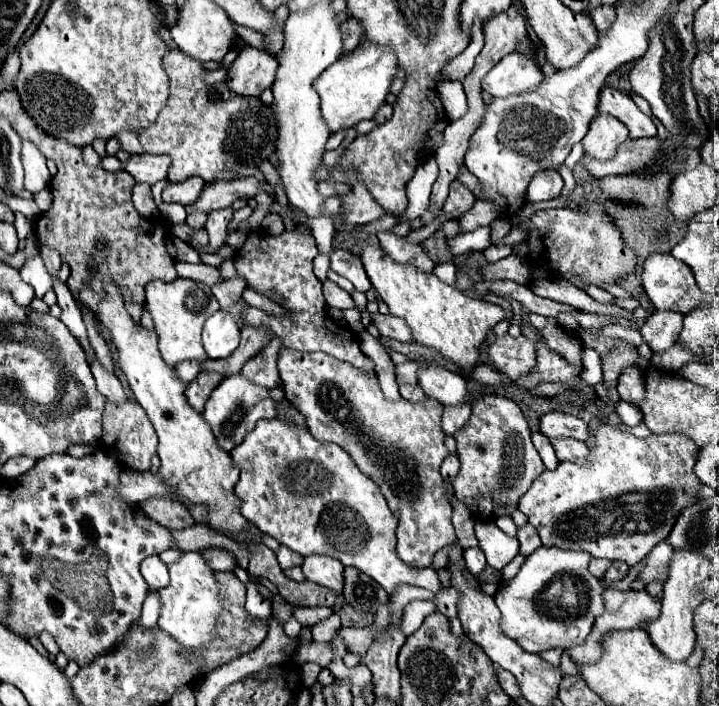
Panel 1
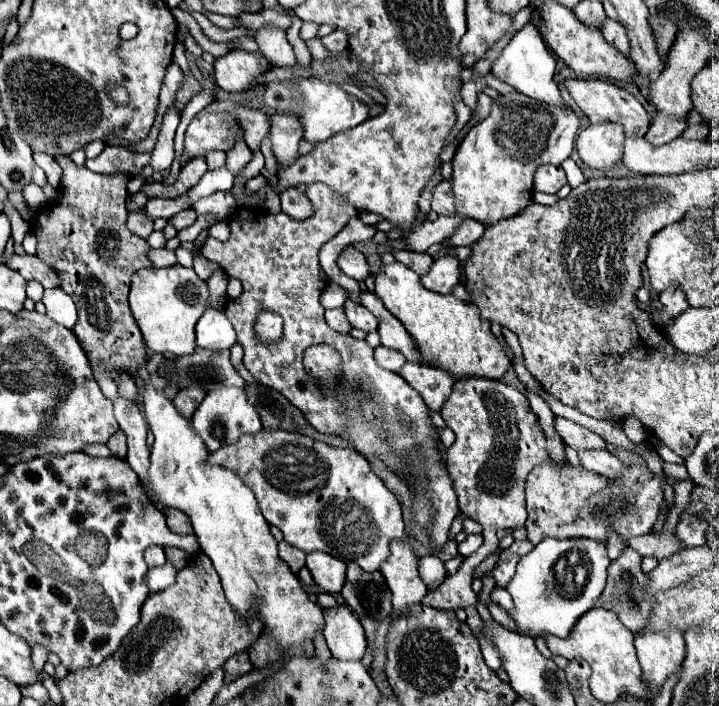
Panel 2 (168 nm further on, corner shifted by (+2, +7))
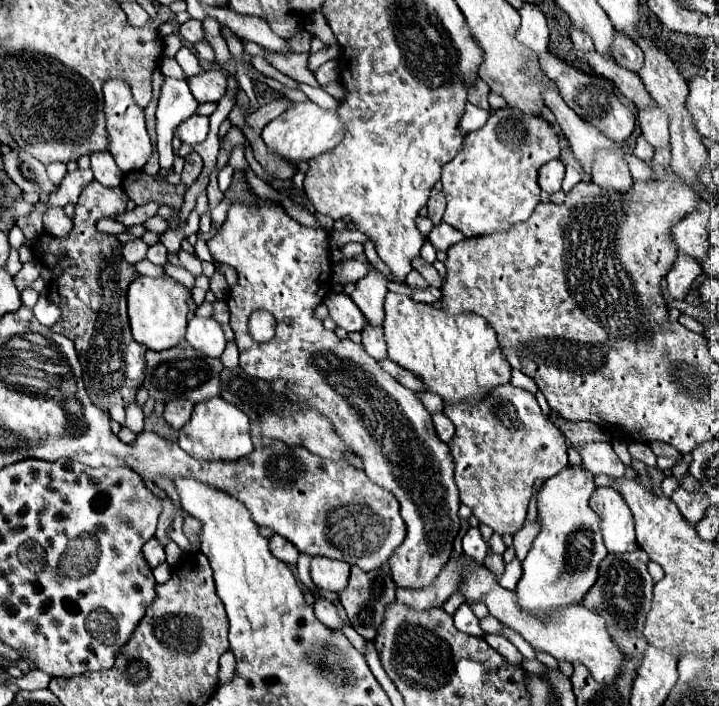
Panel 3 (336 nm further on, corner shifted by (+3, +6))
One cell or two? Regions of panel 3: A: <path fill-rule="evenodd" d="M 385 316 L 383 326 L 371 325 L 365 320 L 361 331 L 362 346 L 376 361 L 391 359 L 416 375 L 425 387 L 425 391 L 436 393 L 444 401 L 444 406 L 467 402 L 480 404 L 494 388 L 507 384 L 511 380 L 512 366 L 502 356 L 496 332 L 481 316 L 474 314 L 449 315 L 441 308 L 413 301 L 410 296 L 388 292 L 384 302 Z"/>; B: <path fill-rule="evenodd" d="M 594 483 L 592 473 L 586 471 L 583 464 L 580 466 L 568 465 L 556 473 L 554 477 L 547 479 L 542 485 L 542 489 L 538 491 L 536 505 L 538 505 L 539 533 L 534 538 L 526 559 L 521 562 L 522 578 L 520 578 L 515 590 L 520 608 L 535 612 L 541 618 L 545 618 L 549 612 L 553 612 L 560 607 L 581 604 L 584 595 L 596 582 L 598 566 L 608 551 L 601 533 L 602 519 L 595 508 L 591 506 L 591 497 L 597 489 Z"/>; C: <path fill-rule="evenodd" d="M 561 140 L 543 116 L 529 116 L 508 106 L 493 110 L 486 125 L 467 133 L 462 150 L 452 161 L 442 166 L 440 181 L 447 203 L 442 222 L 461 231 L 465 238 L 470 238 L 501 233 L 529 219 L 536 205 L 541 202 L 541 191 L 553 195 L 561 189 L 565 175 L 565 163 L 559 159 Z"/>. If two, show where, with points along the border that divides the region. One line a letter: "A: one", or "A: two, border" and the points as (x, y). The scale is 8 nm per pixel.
A: two, border (383, 326), (385, 342), (387, 358)
B: one
C: two, border (558, 158), (546, 162), (537, 171), (537, 184), (541, 190)

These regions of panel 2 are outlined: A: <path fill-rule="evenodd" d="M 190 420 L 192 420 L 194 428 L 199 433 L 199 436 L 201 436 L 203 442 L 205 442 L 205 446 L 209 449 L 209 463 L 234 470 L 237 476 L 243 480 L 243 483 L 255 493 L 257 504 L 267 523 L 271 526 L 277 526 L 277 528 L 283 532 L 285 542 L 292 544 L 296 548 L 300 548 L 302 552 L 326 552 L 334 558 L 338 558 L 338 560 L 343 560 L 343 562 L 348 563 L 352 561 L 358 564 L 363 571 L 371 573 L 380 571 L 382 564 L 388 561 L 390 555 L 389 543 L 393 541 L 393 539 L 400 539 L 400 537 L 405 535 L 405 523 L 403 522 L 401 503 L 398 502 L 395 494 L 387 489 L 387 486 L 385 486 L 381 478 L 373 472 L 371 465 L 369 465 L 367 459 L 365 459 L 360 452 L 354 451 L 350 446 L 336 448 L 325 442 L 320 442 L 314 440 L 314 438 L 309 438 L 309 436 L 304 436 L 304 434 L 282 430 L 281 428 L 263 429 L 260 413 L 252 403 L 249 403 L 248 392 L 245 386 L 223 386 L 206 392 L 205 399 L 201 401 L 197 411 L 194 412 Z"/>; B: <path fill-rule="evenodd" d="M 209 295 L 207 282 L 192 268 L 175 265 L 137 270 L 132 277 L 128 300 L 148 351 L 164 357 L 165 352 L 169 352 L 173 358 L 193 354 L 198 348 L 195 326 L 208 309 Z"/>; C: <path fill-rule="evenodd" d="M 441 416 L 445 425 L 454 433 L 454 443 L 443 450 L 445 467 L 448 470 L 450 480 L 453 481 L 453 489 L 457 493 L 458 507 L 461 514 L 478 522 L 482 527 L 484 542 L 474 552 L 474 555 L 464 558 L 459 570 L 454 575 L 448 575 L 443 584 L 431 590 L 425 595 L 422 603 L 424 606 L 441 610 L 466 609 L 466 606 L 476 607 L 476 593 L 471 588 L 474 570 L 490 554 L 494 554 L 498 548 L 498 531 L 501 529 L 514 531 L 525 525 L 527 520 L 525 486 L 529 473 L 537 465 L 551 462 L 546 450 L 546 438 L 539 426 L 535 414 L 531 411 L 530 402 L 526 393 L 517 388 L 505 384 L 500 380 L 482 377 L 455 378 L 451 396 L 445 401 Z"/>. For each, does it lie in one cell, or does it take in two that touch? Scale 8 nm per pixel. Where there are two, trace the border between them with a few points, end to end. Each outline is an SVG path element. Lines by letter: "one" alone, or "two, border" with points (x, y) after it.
A: two, border (262, 429), (255, 433), (243, 433), (232, 443), (221, 446), (210, 453)
B: one
C: one

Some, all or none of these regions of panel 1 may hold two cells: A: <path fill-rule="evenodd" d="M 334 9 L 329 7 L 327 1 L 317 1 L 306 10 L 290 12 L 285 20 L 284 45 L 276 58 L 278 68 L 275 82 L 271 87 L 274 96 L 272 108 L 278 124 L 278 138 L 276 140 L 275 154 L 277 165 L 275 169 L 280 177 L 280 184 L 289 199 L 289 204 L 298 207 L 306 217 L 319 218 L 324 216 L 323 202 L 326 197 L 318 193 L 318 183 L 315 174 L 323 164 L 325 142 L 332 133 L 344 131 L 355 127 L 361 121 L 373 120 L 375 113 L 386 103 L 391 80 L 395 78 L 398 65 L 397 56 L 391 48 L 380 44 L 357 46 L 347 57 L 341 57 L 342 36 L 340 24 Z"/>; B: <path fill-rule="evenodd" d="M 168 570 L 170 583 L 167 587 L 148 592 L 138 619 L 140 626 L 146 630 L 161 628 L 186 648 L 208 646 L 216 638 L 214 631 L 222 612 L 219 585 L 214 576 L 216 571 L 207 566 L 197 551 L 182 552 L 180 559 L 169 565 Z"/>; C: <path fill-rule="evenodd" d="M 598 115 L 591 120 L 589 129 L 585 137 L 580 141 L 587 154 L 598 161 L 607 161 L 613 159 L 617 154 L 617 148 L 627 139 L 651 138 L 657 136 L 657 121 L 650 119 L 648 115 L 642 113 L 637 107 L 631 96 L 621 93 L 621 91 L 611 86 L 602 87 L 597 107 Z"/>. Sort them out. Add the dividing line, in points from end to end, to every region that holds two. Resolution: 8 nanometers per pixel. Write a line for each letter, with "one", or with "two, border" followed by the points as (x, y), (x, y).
A: two, border (340, 57), (313, 82), (313, 88), (319, 97), (320, 115), (330, 133)
B: two, border (159, 590), (161, 606), (157, 620), (158, 627)
C: two, border (598, 114), (606, 113), (617, 118), (627, 129), (630, 137)

